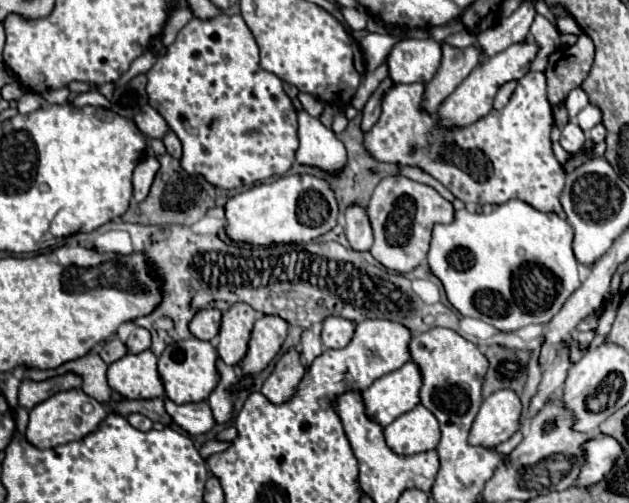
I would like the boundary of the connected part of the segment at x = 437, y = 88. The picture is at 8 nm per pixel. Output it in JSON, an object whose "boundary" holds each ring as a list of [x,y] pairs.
{"boundary":[[[444,43],[442,45],[442,65],[438,73],[434,75],[434,79],[426,83],[424,111],[436,113],[442,101],[446,101],[446,97],[450,97],[450,93],[454,93],[454,89],[480,63],[480,57],[482,57],[482,49],[478,49],[478,45],[456,49]]]}

